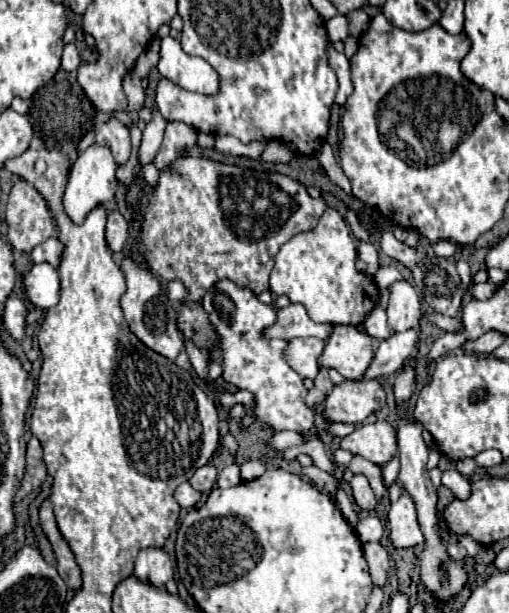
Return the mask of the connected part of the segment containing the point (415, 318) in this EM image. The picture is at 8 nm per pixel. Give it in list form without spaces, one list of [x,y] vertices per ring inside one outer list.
[[[398,281],[390,287],[390,303],[388,303],[388,327],[392,331],[416,329],[420,325],[422,307],[420,297],[408,281]]]

